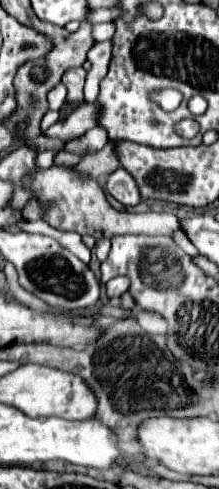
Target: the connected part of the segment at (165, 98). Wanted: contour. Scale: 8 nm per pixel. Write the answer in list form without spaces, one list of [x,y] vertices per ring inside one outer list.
[[[164,87],[164,89],[158,89],[150,95],[150,99],[164,111],[174,111],[180,103],[182,103],[182,93],[178,89],[172,89],[172,87]]]

